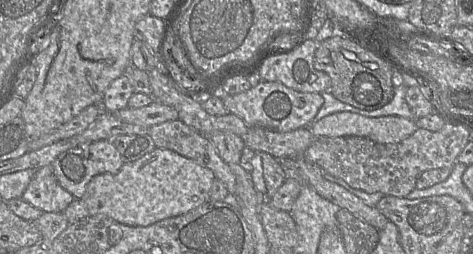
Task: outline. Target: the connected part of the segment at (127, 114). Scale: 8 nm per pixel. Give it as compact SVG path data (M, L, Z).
M155 100L144 107L127 107L110 113L113 113L115 117L126 123L136 124L142 127L152 127L166 121L178 120L178 112L173 107Z

